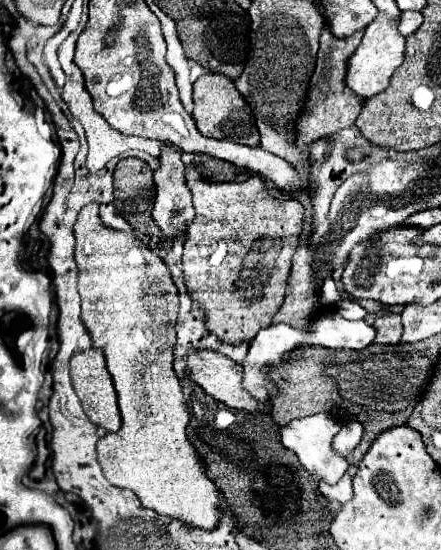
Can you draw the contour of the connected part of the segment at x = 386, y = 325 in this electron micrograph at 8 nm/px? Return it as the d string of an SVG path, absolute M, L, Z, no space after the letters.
M382 314L382 316L378 316L374 320L374 330L376 330L374 342L378 342L378 344L396 344L396 342L400 342L400 336L402 336L400 314Z

